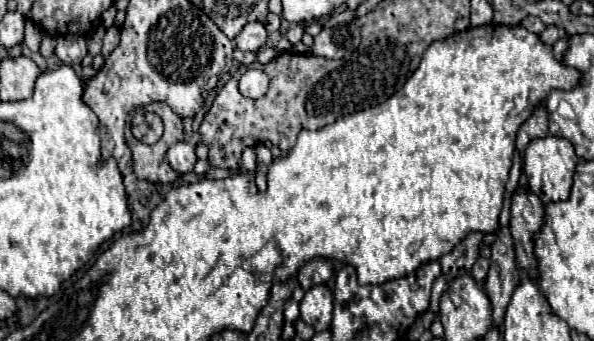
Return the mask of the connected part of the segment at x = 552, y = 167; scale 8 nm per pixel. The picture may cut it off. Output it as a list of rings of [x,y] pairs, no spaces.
[[[547,136],[547,138],[531,140],[531,144],[529,144],[527,150],[525,150],[523,170],[525,170],[525,174],[527,174],[529,190],[531,190],[535,196],[539,196],[543,204],[561,202],[561,200],[567,200],[567,198],[569,198],[575,168],[577,168],[577,156],[575,156],[575,152],[573,152],[573,146],[571,146],[569,140],[565,140],[565,138]]]

